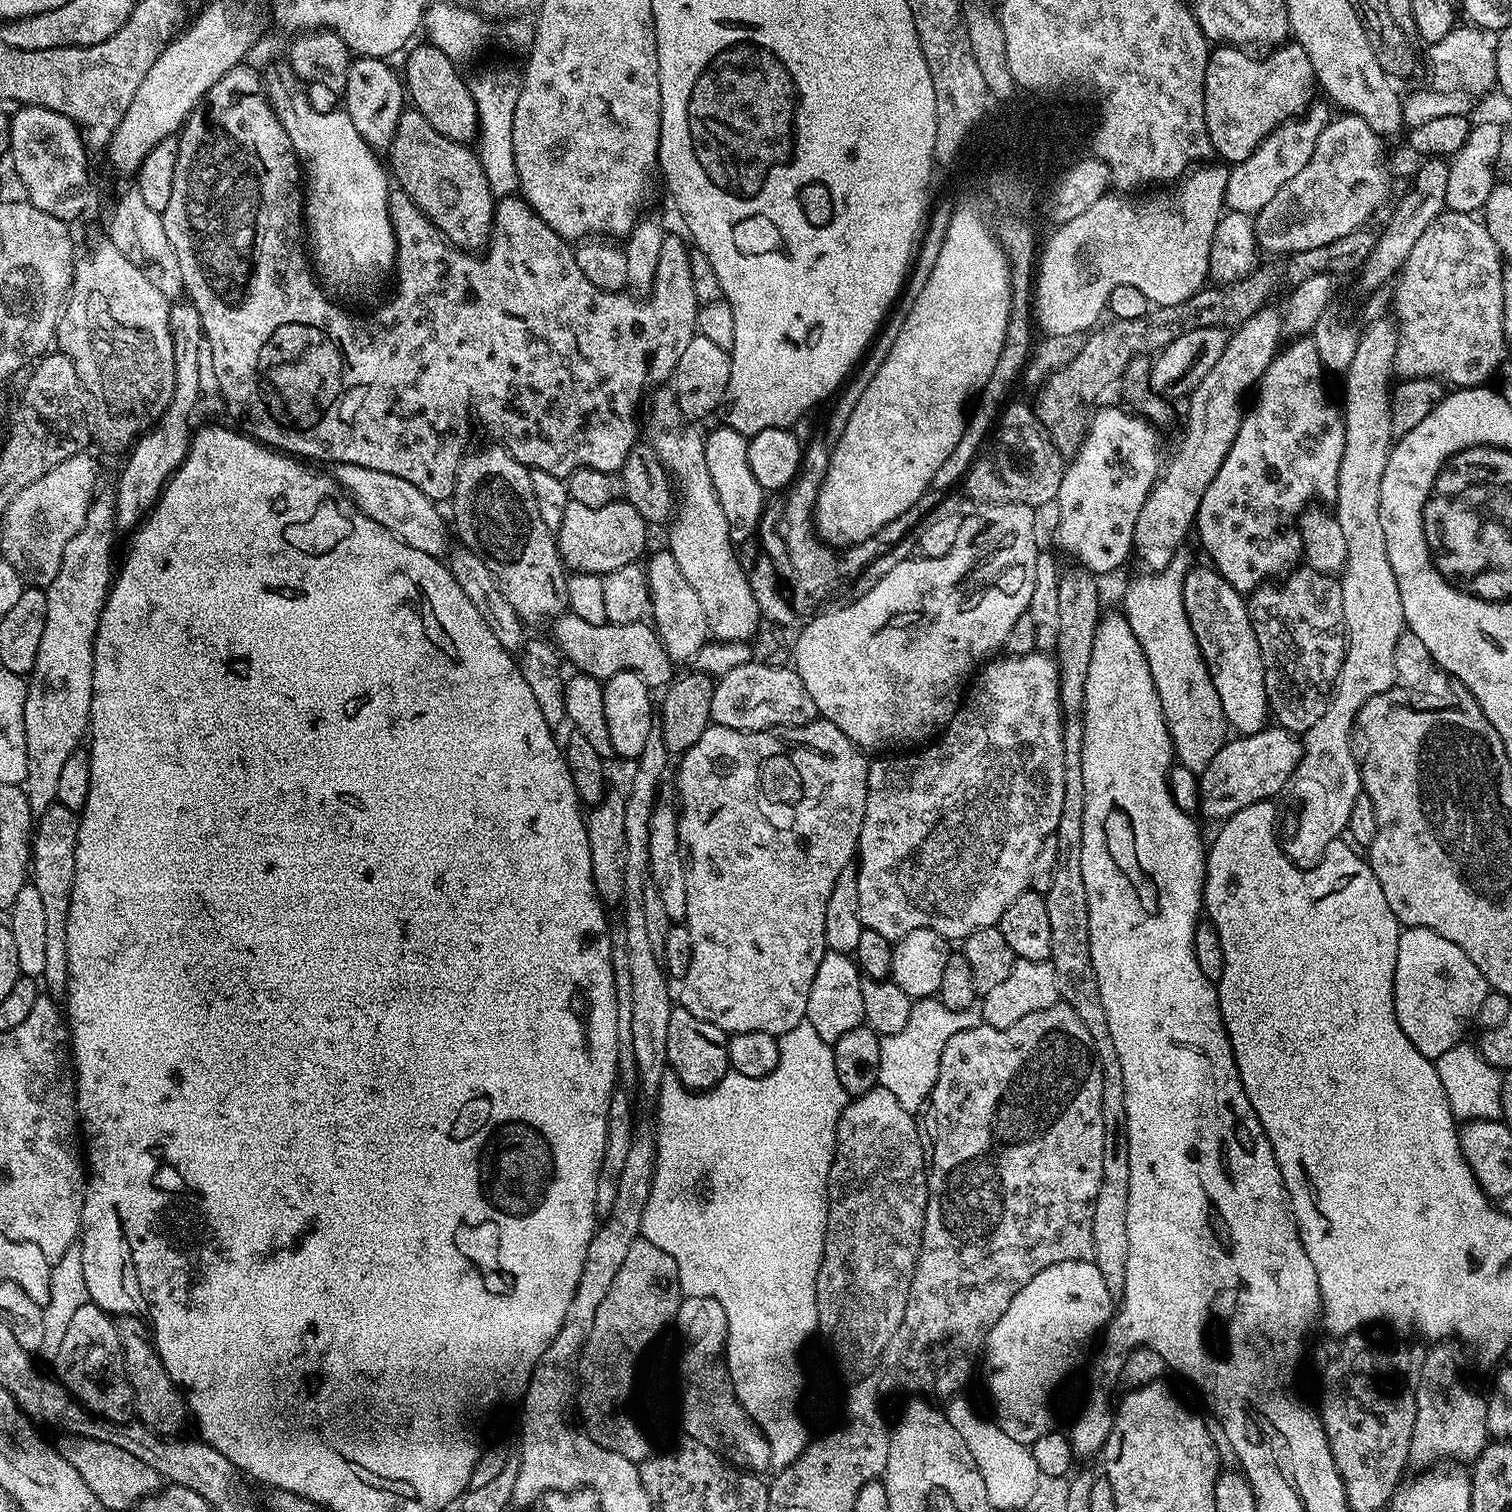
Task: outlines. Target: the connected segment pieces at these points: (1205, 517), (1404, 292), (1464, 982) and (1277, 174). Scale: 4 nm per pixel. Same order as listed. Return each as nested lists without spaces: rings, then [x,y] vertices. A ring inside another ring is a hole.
[[[1296,338],[1291,341],[1289,348],[1281,347],[1275,353],[1270,361],[1268,368],[1264,372],[1255,389],[1256,405],[1249,407],[1245,411],[1241,428],[1238,430],[1237,438],[1232,448],[1228,452],[1228,456],[1220,464],[1220,468],[1216,471],[1216,477],[1212,479],[1206,491],[1200,494],[1200,509],[1196,512],[1194,521],[1195,527],[1200,527],[1200,544],[1208,551],[1211,567],[1219,572],[1221,578],[1228,584],[1232,584],[1234,590],[1241,594],[1251,594],[1265,583],[1275,572],[1283,573],[1289,567],[1288,560],[1292,560],[1301,551],[1301,540],[1297,535],[1297,529],[1294,525],[1297,523],[1297,517],[1300,515],[1306,502],[1312,502],[1317,496],[1320,500],[1335,501],[1336,487],[1338,486],[1338,470],[1342,462],[1342,450],[1344,449],[1344,413],[1341,405],[1336,404],[1328,397],[1328,388],[1324,385],[1324,376],[1326,377],[1326,369],[1320,362],[1320,355],[1316,349],[1315,339],[1312,338]]]
[[[1449,210],[1442,211],[1439,216],[1434,218],[1430,222],[1430,226],[1426,227],[1426,232],[1422,234],[1422,238],[1419,238],[1418,242],[1415,243],[1414,250],[1411,250],[1408,260],[1405,261],[1402,271],[1395,281],[1395,284],[1397,284],[1396,316],[1394,315],[1394,320],[1398,325],[1396,362],[1394,365],[1395,375],[1400,378],[1435,378],[1440,382],[1449,380],[1452,386],[1456,388],[1475,388],[1483,385],[1487,381],[1484,379],[1496,367],[1497,371],[1505,359],[1505,357],[1503,358],[1506,341],[1504,339],[1504,299],[1502,298],[1504,270],[1505,265],[1502,263],[1499,246],[1495,244],[1494,238],[1490,236],[1490,232],[1483,219],[1477,218],[1473,213],[1458,213]]]
[[[1425,928],[1401,931],[1394,974],[1396,1017],[1406,1038],[1427,1060],[1435,1062],[1450,1046],[1465,1039],[1464,1031],[1475,1021],[1488,991],[1478,966],[1454,942]]]
[[[1313,102],[1308,105],[1303,114],[1273,130],[1256,147],[1254,154],[1250,154],[1250,158],[1239,160],[1237,164],[1231,165],[1228,168],[1228,181],[1224,195],[1227,211],[1249,214],[1260,212],[1262,206],[1266,206],[1266,202],[1270,202],[1270,198],[1274,198],[1274,194],[1278,194],[1278,190],[1282,190],[1282,186],[1286,186],[1286,182],[1294,178],[1294,174],[1298,174],[1302,166],[1306,166],[1318,142],[1318,134],[1322,134],[1322,130],[1329,122],[1327,106]]]

